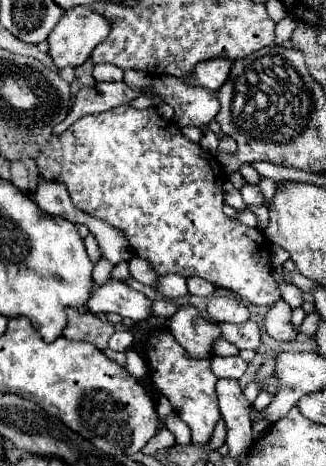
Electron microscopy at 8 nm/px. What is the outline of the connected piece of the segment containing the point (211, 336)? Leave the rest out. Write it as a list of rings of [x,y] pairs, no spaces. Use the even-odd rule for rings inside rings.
[[[181,305],[175,311],[171,317],[171,333],[193,357],[211,357],[211,345],[217,337],[221,337],[221,329],[213,321],[203,319],[199,309],[193,305]]]

